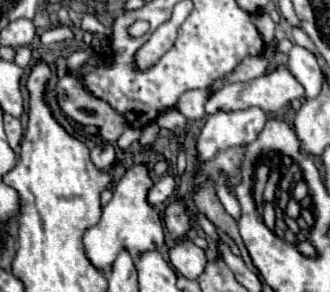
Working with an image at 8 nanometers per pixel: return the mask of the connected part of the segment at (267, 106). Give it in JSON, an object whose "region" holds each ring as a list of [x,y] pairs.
{"region":[[[276,65],[258,79],[252,79],[252,81],[246,81],[246,83],[224,85],[220,91],[212,93],[206,101],[206,113],[216,113],[218,109],[222,109],[222,111],[246,109],[246,107],[252,107],[252,105],[264,109],[266,113],[276,113],[280,107],[288,105],[292,99],[302,99],[302,97],[304,97],[304,89],[298,83],[298,79],[290,73],[290,69],[286,65]]]}

